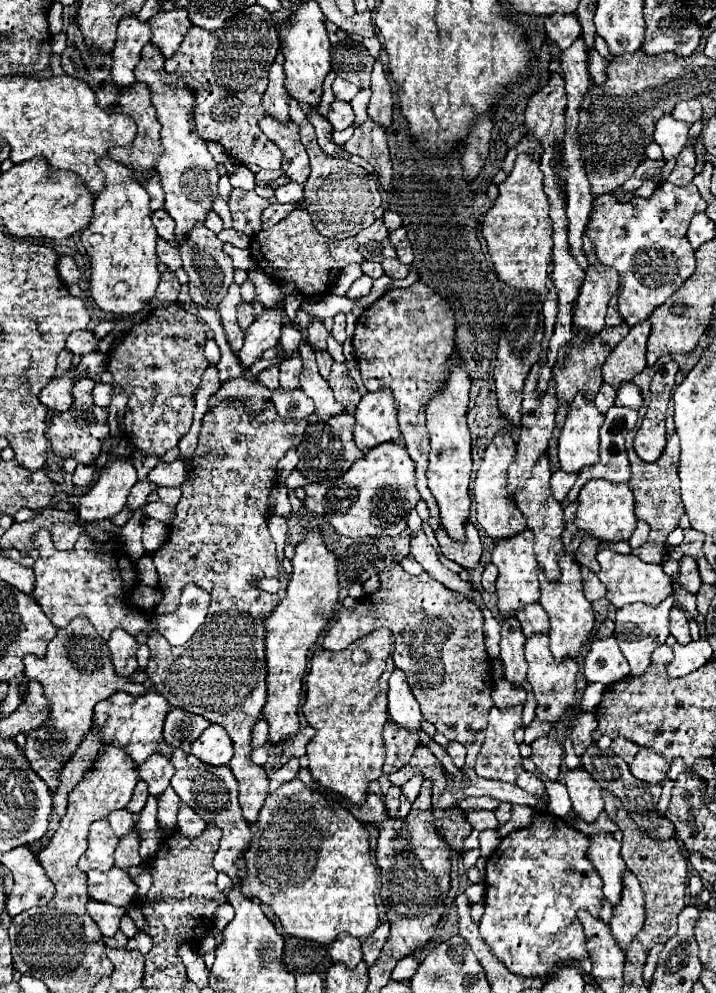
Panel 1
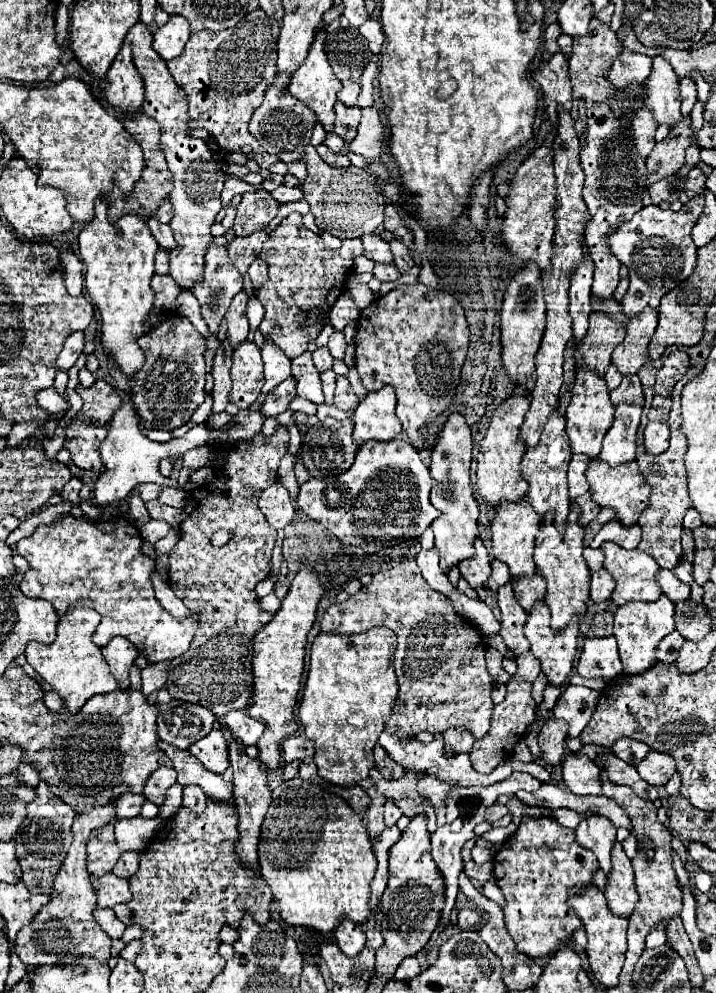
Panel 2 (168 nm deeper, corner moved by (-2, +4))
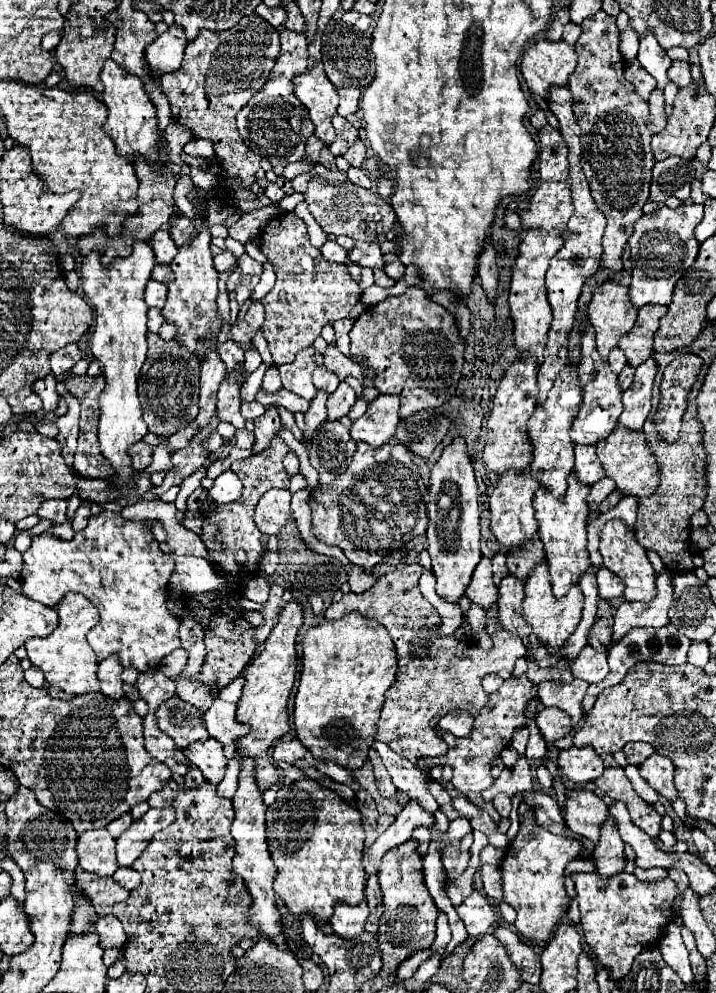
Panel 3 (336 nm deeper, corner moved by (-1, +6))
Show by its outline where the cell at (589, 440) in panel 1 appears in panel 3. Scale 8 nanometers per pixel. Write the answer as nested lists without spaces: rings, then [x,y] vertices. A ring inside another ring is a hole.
[[[588,326],[582,336],[582,354],[578,364],[578,376],[580,376],[580,388],[582,388],[582,408],[572,424],[570,438],[574,444],[596,444],[600,438],[606,438],[616,428],[618,416],[622,414],[622,390],[618,386],[618,376],[610,370],[608,362],[602,360],[594,346],[594,328]]]

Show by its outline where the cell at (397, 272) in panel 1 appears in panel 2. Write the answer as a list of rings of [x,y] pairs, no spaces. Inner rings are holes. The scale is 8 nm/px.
[[[375,264],[375,270],[373,270],[373,276],[381,282],[387,282],[387,280],[399,280],[401,278],[401,272],[395,264]]]

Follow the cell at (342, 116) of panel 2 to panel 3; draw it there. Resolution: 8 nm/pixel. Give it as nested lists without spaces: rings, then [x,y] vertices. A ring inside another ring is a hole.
[[[338,114],[332,118],[332,126],[336,130],[336,142],[330,146],[330,152],[334,156],[342,156],[356,142],[358,130],[346,118],[342,118]]]

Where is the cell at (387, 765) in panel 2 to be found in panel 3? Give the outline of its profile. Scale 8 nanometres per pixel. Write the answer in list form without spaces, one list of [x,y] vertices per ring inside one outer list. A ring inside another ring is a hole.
[[[370,750],[370,752],[368,752],[368,758],[370,758],[372,766],[374,766],[374,778],[376,778],[376,786],[378,786],[380,794],[382,794],[382,798],[390,798],[390,796],[394,796],[396,788],[394,788],[390,776],[388,776],[388,770],[386,770],[386,766],[382,764],[380,756],[378,756],[374,750]]]

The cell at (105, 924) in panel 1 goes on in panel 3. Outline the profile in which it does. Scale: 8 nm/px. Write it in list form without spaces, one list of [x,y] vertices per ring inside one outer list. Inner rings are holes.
[[[102,916],[94,926],[96,926],[96,934],[100,936],[98,944],[104,950],[106,948],[118,948],[118,950],[122,950],[122,946],[126,944],[126,934],[124,934],[124,928],[118,922],[118,918]]]

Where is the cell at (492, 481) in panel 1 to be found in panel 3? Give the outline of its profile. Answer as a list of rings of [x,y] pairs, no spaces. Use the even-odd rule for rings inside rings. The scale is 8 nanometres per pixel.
[[[522,354],[500,380],[500,386],[494,396],[494,408],[486,422],[486,448],[482,456],[486,466],[496,474],[502,474],[504,470],[510,468],[522,472],[530,466],[532,446],[530,446],[526,422],[536,408],[536,398],[538,398],[536,374],[538,374],[538,364],[534,362],[534,358],[530,358],[530,354]]]

